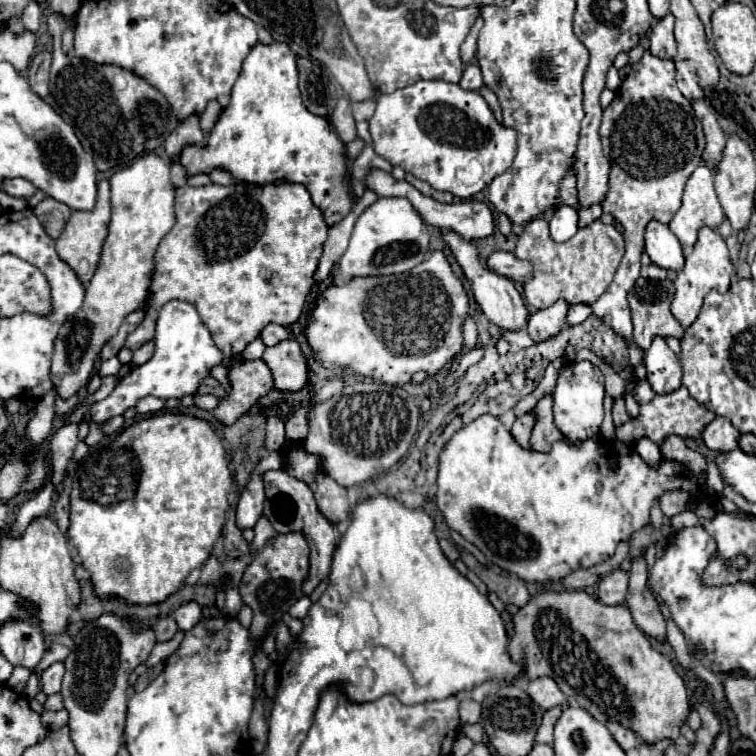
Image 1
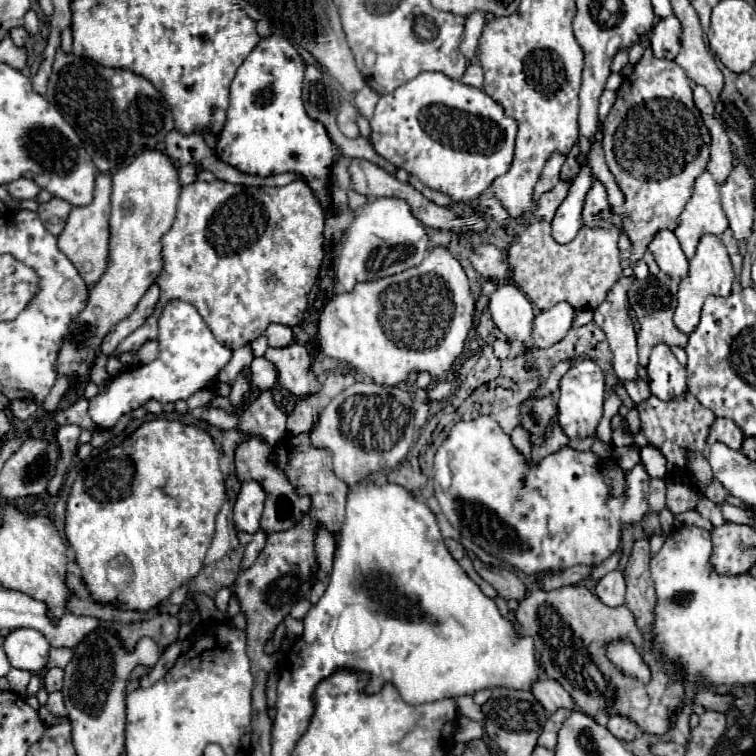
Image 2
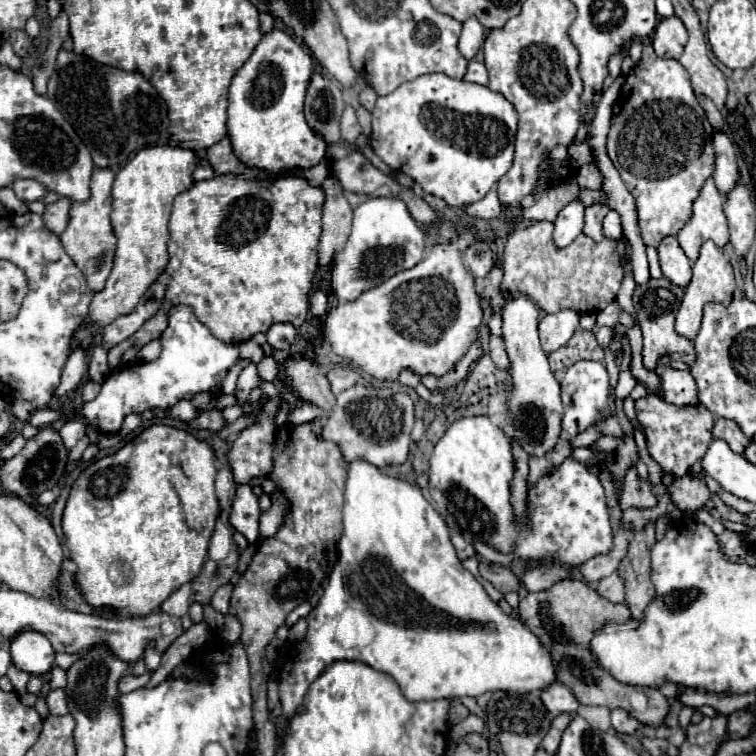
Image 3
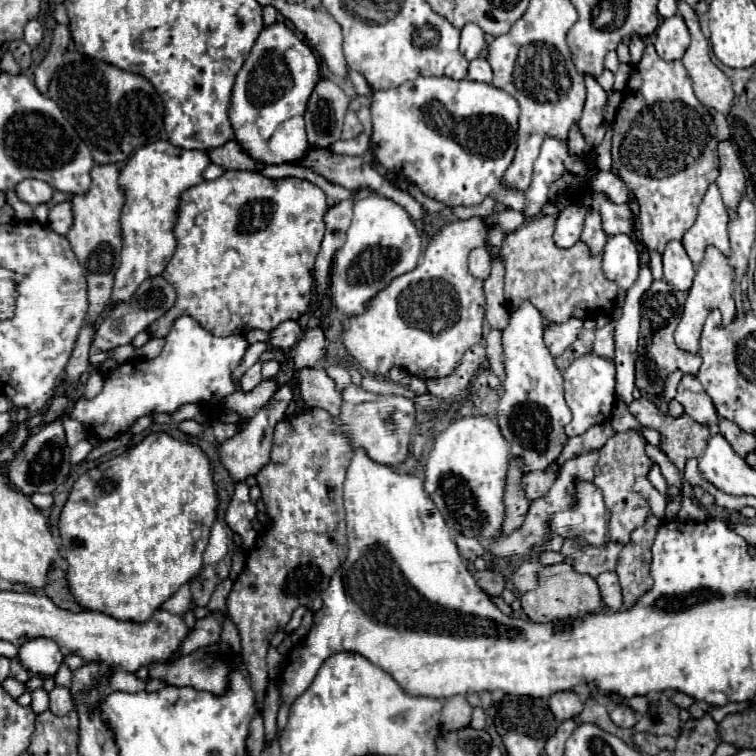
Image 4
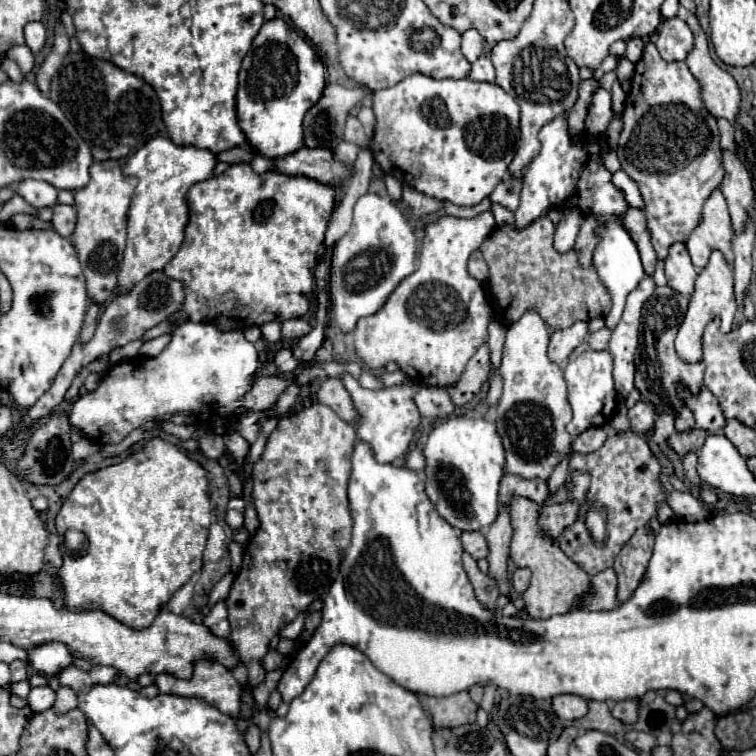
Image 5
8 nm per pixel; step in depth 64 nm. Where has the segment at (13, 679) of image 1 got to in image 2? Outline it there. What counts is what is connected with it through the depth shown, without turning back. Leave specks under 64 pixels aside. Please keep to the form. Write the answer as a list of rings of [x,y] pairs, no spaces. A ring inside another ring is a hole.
[[[12,668],[12,670],[8,672],[8,676],[6,676],[6,678],[8,678],[8,684],[10,684],[10,690],[12,690],[12,692],[16,692],[16,694],[20,694],[20,696],[24,696],[30,676],[32,676],[32,674],[30,674],[28,670]]]

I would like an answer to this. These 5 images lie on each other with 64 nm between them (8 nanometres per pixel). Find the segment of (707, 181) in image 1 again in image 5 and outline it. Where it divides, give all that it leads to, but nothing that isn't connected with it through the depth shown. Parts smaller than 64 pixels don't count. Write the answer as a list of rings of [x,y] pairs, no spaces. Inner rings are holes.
[[[714,190],[704,202],[700,224],[696,226],[696,230],[692,230],[686,242],[692,264],[696,268],[704,268],[712,250],[720,250],[724,258],[728,260],[728,264],[732,264],[734,260],[732,246],[730,246],[732,234],[734,230],[732,230],[732,222],[728,216],[726,200],[720,190]]]

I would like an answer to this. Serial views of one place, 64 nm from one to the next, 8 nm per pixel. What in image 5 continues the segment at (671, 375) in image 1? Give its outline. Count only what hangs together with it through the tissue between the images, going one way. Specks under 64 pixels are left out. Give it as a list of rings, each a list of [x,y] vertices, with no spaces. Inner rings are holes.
[[[704,386],[698,392],[684,390],[682,398],[684,398],[684,404],[692,410],[698,428],[702,428],[706,432],[722,430],[726,418],[724,418],[722,410],[720,410],[718,400],[712,396],[710,390],[706,390]]]

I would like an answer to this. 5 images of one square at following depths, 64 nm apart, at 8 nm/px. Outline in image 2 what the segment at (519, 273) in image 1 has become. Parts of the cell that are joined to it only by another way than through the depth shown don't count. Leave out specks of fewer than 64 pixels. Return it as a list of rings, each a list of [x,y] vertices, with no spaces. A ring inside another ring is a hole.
[[[482,244],[482,246],[474,248],[470,252],[470,262],[482,278],[506,280],[512,276],[512,266],[510,266],[506,254],[502,254],[502,250],[498,250],[496,246],[490,246],[490,244]]]

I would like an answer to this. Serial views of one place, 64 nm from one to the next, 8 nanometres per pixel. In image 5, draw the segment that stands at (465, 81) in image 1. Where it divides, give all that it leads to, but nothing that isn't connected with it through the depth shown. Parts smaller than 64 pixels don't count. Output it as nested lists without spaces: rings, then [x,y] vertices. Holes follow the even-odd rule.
[[[480,56],[470,70],[470,78],[478,82],[494,82],[494,66],[488,56]]]

